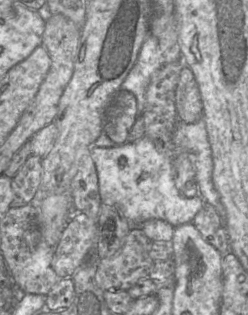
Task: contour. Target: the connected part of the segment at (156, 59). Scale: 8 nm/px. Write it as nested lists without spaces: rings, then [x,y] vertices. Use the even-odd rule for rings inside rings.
[[[148,32],[134,67],[121,85],[121,89],[135,95],[139,115],[145,109],[146,90],[151,78],[164,64],[157,37]]]

